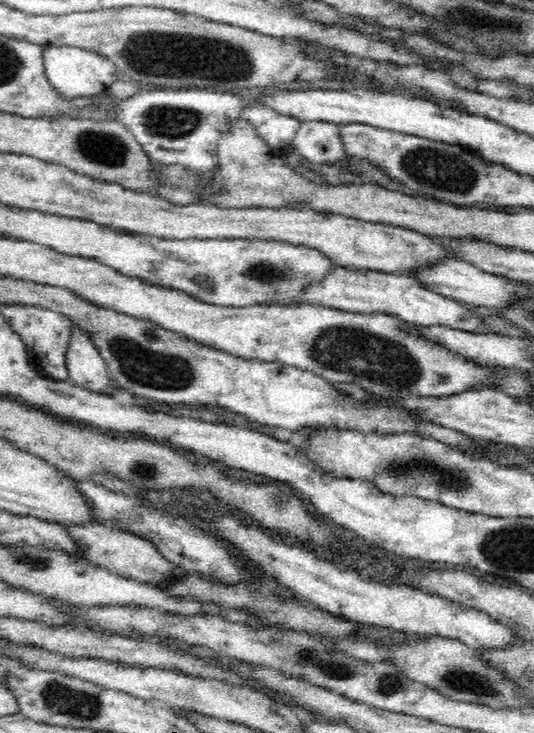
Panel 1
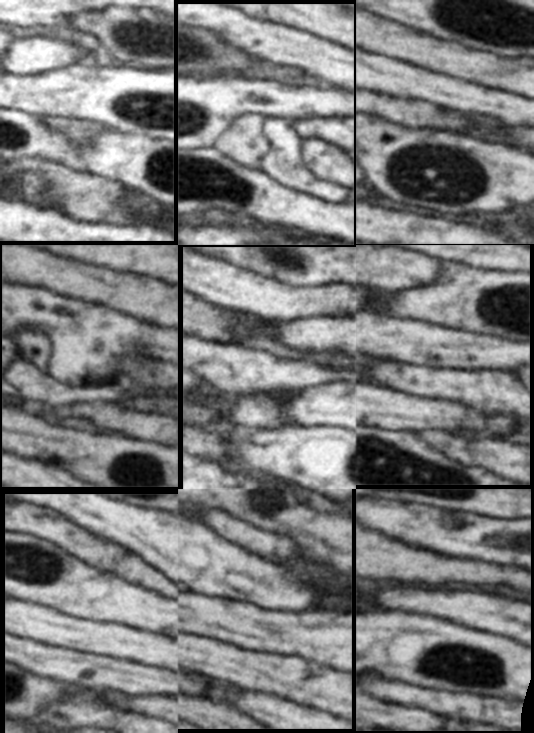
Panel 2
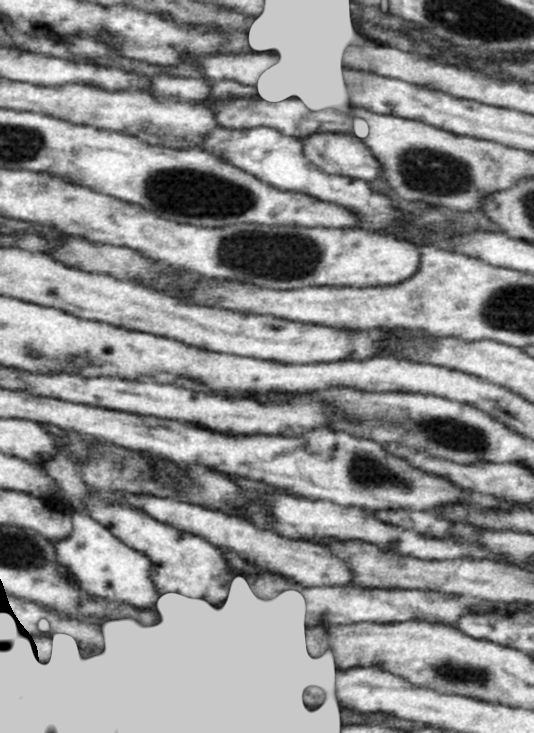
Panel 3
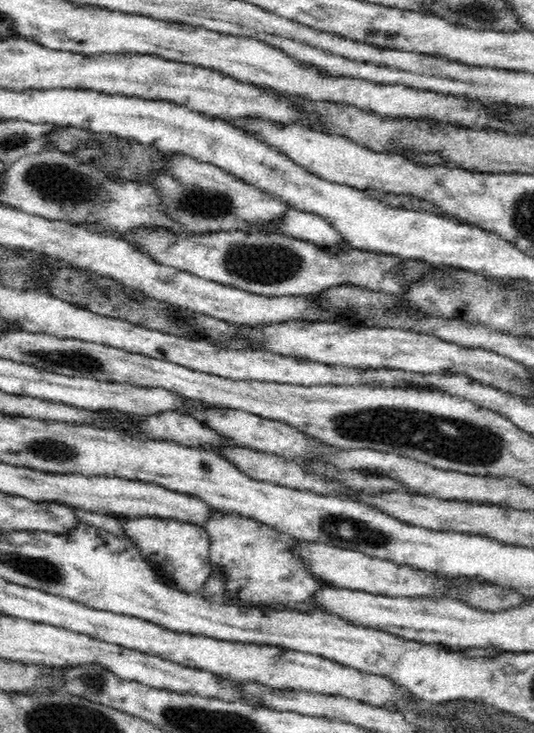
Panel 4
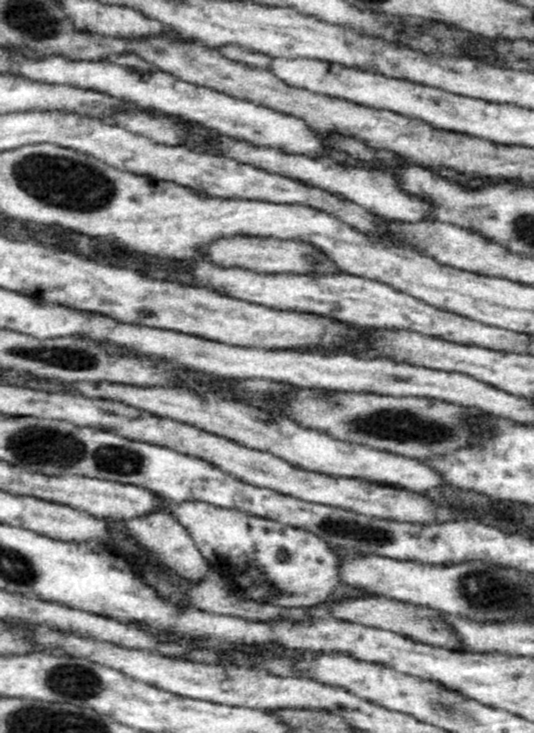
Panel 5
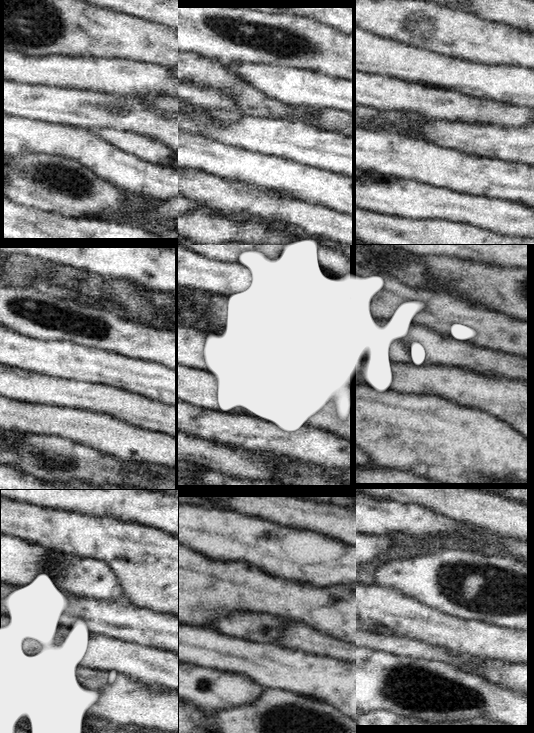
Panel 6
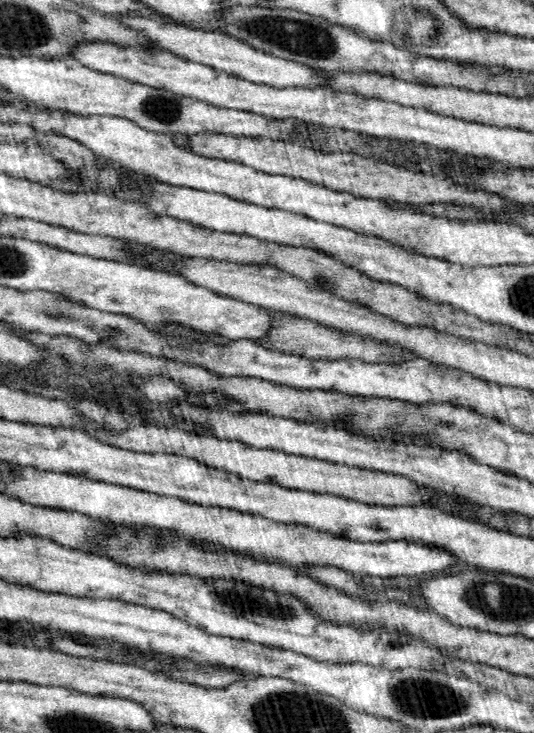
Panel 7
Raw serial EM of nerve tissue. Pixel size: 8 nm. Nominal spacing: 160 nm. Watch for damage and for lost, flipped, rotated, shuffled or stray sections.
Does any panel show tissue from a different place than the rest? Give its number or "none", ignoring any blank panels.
none

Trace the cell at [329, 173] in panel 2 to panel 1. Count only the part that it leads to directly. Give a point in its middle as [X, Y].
[321, 143]

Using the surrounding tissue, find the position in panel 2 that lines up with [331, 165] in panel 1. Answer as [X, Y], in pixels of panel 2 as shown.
[326, 171]

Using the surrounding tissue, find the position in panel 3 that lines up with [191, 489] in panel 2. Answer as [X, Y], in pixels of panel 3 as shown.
[190, 495]

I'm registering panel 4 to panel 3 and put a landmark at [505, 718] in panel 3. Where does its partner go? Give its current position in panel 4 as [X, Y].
[496, 731]

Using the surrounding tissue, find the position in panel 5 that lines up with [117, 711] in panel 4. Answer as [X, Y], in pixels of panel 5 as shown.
[110, 713]

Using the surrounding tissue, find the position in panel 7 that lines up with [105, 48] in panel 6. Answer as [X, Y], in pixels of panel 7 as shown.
[102, 55]

